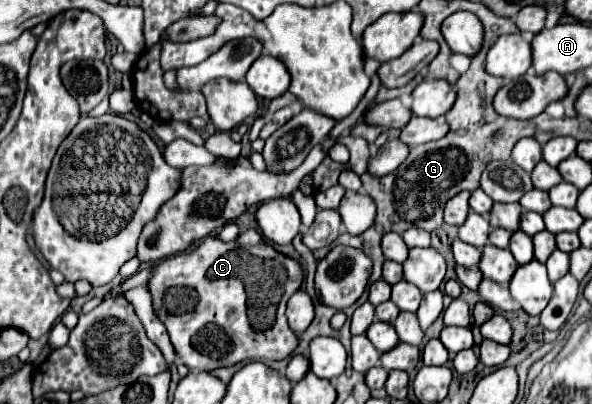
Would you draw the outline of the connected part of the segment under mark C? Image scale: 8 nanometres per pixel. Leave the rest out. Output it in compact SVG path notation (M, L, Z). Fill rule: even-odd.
M250 229L230 243L206 237L196 249L160 261L154 265L148 287L156 315L166 325L170 341L186 367L212 371L246 359L264 361L292 355L298 339L288 327L284 311L290 295L300 289L302 279L302 269L294 259L278 253L258 231ZM222 343L224 353L216 351Z

